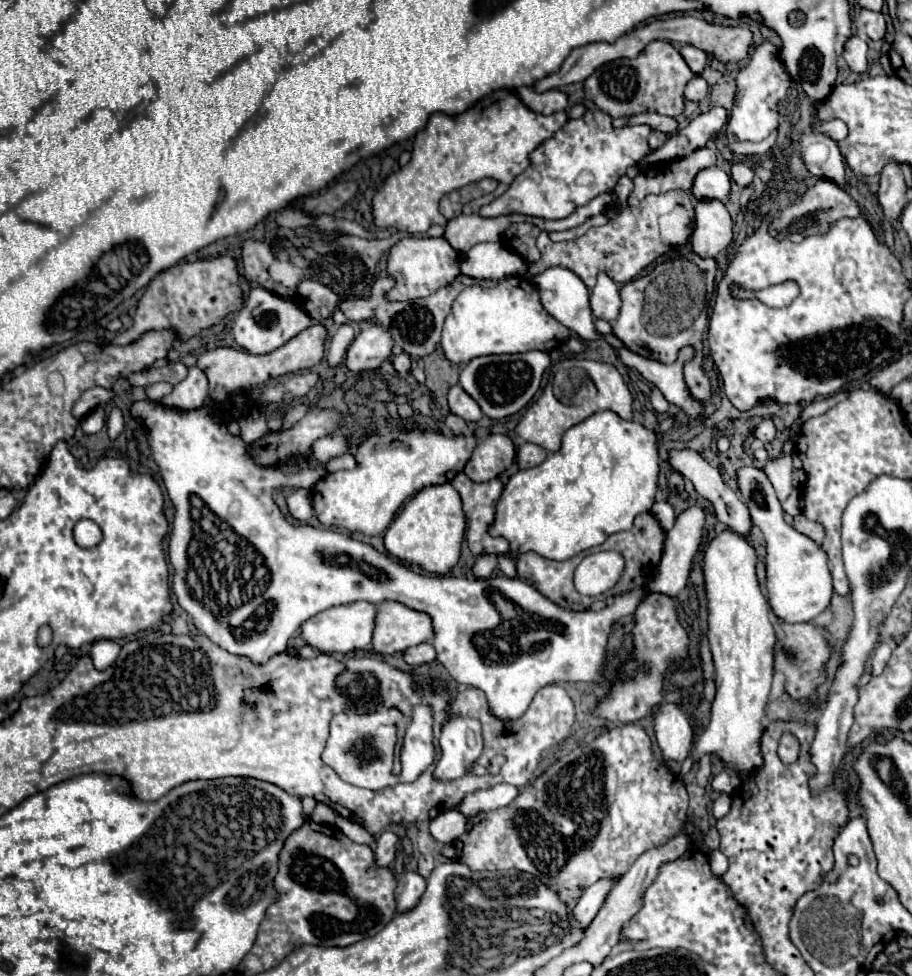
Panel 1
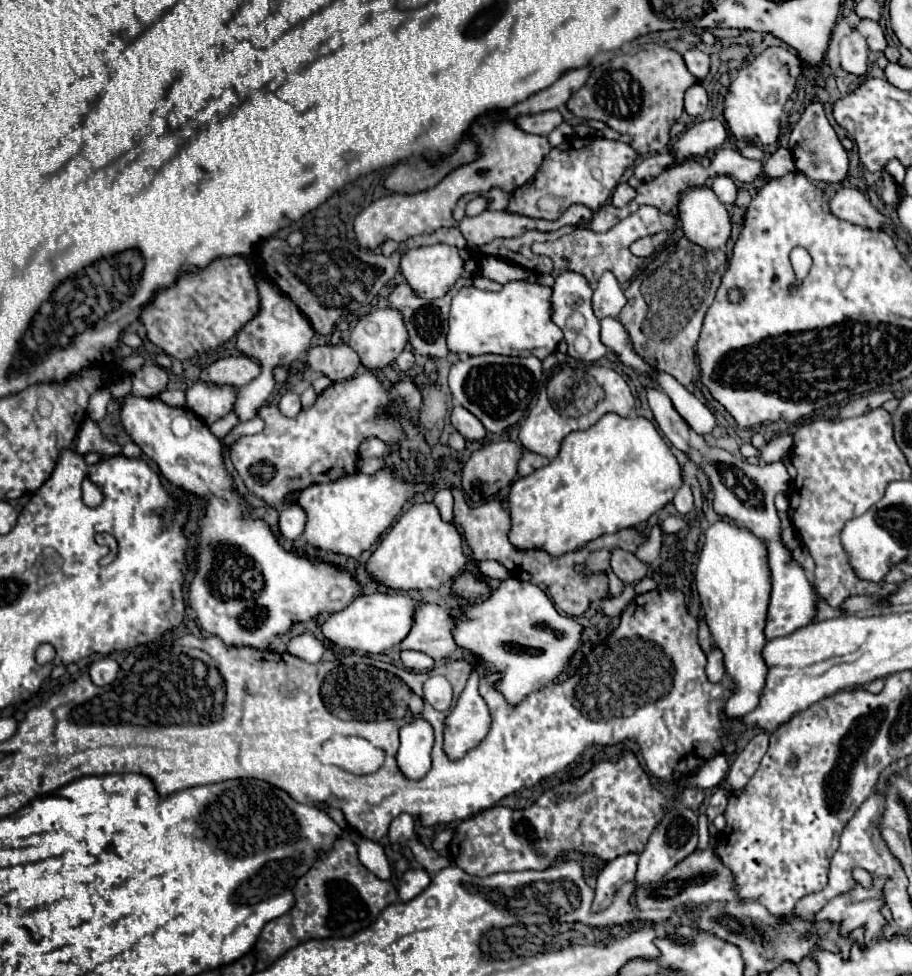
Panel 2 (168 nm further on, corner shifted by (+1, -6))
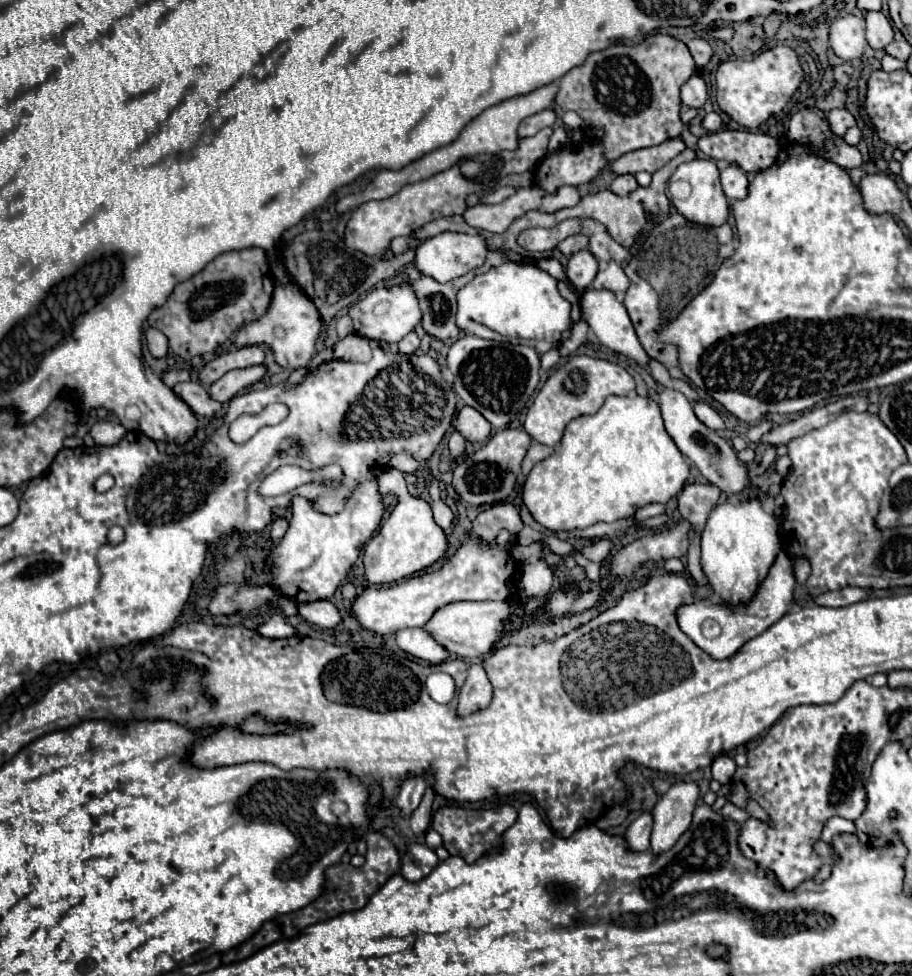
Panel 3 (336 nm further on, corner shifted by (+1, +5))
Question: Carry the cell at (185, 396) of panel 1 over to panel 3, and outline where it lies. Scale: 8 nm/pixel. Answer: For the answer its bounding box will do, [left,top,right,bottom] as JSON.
[209,365,267,403]

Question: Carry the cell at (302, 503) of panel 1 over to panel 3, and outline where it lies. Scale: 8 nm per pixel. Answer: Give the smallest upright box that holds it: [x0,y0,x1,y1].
[271,517,289,541]

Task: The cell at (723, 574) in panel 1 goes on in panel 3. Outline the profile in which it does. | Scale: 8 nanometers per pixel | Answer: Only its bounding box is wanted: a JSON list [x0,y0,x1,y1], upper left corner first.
[701,483,781,603]

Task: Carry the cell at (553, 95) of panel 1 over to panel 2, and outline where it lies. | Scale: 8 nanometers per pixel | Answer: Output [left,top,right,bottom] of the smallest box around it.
[517,110,563,136]

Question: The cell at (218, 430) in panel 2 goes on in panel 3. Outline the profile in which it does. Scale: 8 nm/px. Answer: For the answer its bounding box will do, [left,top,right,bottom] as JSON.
[173,381,221,419]

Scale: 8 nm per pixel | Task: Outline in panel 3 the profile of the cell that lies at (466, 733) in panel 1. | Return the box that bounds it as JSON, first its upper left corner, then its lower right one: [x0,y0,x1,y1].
[459,663,491,715]

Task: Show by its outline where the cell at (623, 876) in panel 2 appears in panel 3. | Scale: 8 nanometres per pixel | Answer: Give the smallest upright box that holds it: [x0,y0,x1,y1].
[625,811,653,851]

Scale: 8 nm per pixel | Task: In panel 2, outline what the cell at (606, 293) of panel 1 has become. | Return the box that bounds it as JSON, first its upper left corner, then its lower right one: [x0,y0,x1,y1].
[593,272,625,320]

